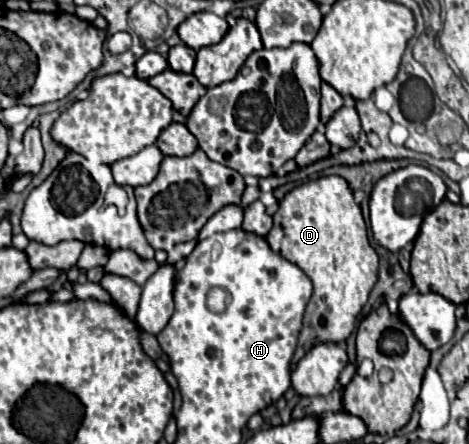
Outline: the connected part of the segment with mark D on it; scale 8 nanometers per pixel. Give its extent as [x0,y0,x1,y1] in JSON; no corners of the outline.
[266,175,380,357]

